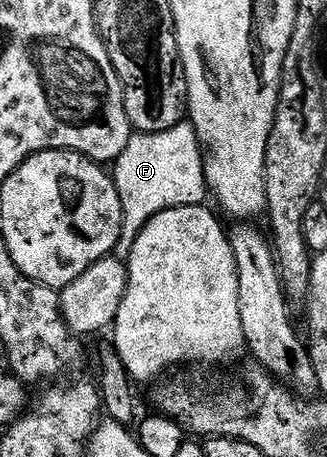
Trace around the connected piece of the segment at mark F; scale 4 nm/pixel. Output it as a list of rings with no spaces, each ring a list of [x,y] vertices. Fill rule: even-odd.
[[[189,122],[177,124],[163,132],[131,135],[128,146],[112,168],[114,185],[122,203],[122,223],[127,241],[133,242],[141,228],[156,214],[169,208],[202,204],[207,199],[203,159],[199,138],[194,133],[194,125]]]

